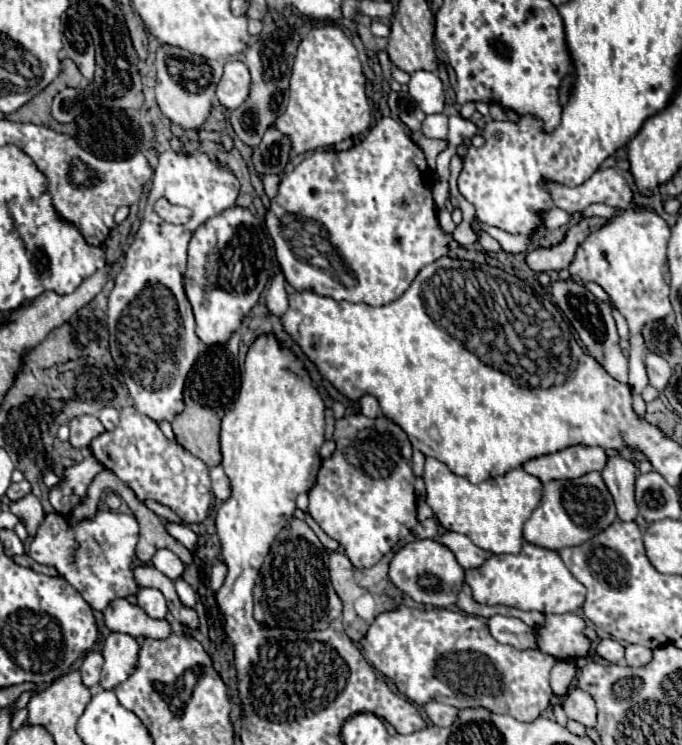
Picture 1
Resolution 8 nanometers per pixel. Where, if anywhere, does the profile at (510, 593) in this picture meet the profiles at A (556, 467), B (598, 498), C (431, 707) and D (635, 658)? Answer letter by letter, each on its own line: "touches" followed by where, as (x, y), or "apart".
A: apart
B: touches (541, 546)
C: apart
D: apart

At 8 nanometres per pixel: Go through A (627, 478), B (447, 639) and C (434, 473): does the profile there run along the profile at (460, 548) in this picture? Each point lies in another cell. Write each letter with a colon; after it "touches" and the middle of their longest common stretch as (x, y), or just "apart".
A: apart
B: apart
C: touches (469, 538)

